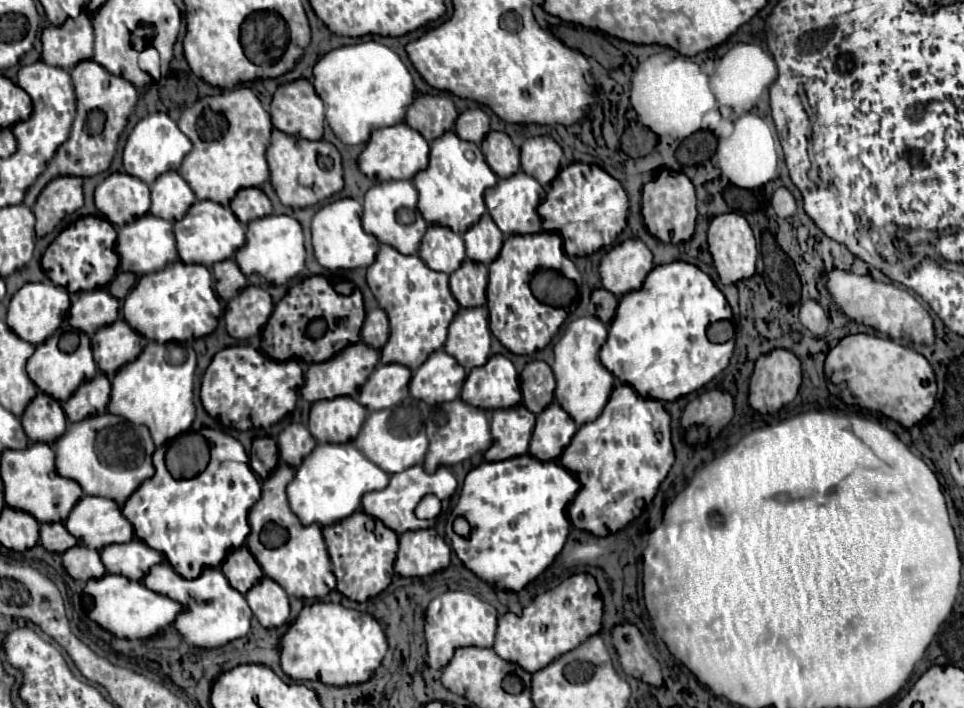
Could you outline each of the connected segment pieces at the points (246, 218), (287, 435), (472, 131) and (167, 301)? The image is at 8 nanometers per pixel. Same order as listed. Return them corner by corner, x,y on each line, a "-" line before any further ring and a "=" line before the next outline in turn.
244,188
230,202
230,210
236,214
236,218
240,218
240,222
248,224
250,220
268,216
272,206
260,188
=
302,424
286,426
278,436
280,460
292,468
298,468
300,462
314,450
314,446
316,446
316,440
=
474,108
474,110
466,110
458,116
456,120
456,128
454,132
468,140
468,142
482,142
484,136
488,134
490,130
490,118
486,112
482,112
480,108
=
172,262
164,270
146,274
124,300
126,322
144,338
154,342
184,342
208,336
216,330
222,316
220,298
212,286
212,274
206,266

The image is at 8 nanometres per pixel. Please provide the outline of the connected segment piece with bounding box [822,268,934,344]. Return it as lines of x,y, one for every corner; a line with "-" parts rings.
838,268
824,272
822,276
826,278
824,286
830,292
832,302
850,320
870,326
882,334
888,334
894,340
904,338
906,342
916,342
916,344
932,344
934,342
932,318
910,292
898,288
896,284
878,282
870,274
854,274
854,272
838,270

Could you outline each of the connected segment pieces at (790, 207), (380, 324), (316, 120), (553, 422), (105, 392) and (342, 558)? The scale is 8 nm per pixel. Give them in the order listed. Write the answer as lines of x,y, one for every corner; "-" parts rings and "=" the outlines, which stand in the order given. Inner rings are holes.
778,188
772,196
772,208
780,218
792,218
796,214
796,198
788,188
=
376,308
368,312
368,318
364,320
364,326
362,326
362,342
380,350
388,342
388,332
390,332
390,324
384,310
=
308,80
278,86
270,104
276,130
306,140
320,140
324,132
324,104
=
552,402
536,416
536,428
530,440
530,454
538,460
556,460
576,434
576,424
558,402
=
96,374
96,378
84,382
68,402
64,402
64,412
70,422
80,422
84,418
104,414
110,400
110,380
106,374
=
362,510
354,512
352,516
344,518
338,524
326,526
322,530
330,560
334,564
334,576
338,580
338,590
354,600
354,602
366,602
368,598
380,594
394,576
394,558
398,550
398,534
388,530
380,520
368,518
-
368,520
370,520
370,530
368,530
-
372,522
376,528
372,528

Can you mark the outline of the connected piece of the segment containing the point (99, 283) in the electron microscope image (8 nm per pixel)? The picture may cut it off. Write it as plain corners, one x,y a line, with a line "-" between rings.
84,216
56,236
56,240
44,252
42,268
54,284
76,294
84,290
106,288
118,270
118,262
120,258
116,254
114,226
104,216

